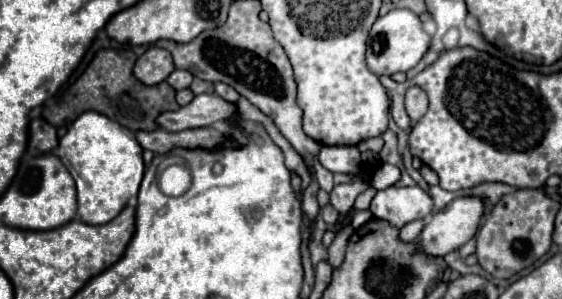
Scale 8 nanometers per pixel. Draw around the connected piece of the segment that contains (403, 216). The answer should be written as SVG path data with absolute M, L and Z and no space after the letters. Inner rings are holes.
M390 186L374 196L370 212L378 220L386 220L390 226L400 230L406 224L428 216L432 212L432 206L432 198L420 186Z

